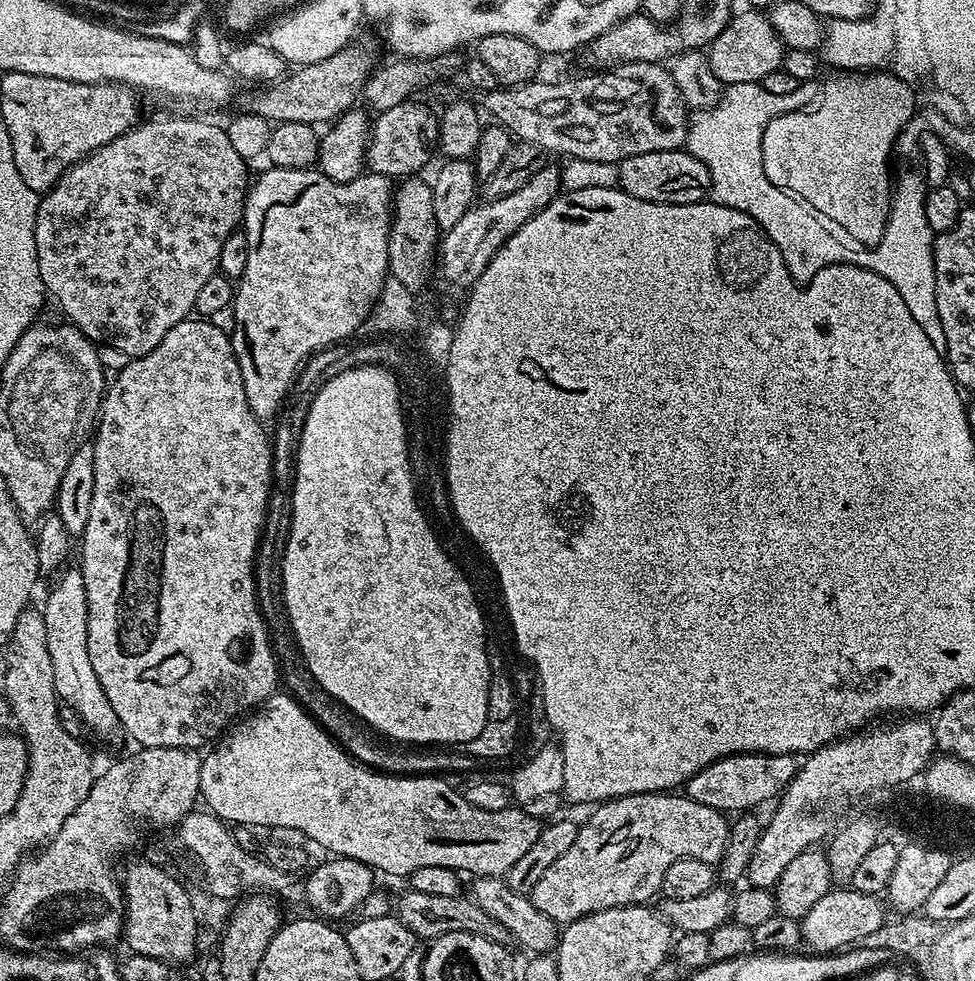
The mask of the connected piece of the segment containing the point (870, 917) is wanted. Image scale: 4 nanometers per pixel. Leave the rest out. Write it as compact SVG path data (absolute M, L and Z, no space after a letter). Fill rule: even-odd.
M851 886L833 887L832 891L820 898L800 921L800 934L803 943L809 944L812 947L809 949L816 954L835 954L841 950L851 949L853 946L859 945L860 940L866 938L866 934L874 934L874 930L878 930L878 926L885 924L886 915L884 916L883 907L885 908L885 905L880 896L871 896Z

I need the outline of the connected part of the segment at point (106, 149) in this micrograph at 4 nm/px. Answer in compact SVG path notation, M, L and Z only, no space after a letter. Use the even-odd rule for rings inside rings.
M176 116L173 120L148 120L137 123L126 134L114 138L114 142L106 142L98 151L92 152L87 160L80 160L70 166L58 178L53 188L40 196L40 205L34 226L34 246L38 250L38 274L44 283L45 293L60 303L67 319L76 325L83 336L101 345L109 344L117 348L124 358L135 358L150 354L178 322L189 319L193 315L198 290L206 283L206 278L217 275L220 267L220 255L226 238L241 227L244 219L244 199L248 196L250 175L249 161L235 152L230 143L227 127L211 124L208 120L187 120L184 116Z

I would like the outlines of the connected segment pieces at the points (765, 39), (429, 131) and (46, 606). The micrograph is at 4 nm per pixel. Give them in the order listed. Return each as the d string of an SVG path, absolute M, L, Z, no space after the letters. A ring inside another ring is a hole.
M760 10L737 11L728 21L722 34L714 38L706 49L710 70L714 70L721 85L756 83L764 81L766 74L781 71L786 51L778 34L768 25L768 17Z
M415 99L404 104L390 106L390 110L379 113L371 121L368 138L366 168L379 176L389 178L412 178L432 160L432 151L438 148L438 116L424 104L416 104Z
M76 566L65 567L55 580L56 585L42 603L42 611L46 622L46 646L50 649L50 662L54 666L56 695L81 716L89 733L112 736L120 728L120 719L114 714L114 706L110 706L110 698L106 698L106 690L102 690L102 682L98 682L98 674L94 674L94 665L90 662L86 582Z

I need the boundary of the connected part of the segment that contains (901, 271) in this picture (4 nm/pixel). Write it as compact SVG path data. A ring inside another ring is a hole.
M726 88L723 92L728 95L728 104L719 100L713 108L697 111L691 117L688 126L687 151L703 162L706 170L710 170L712 190L711 203L721 204L727 208L738 210L754 222L758 222L760 229L776 244L782 254L788 273L797 284L809 284L828 264L853 264L865 268L866 265L878 266L882 274L888 274L896 280L896 289L902 298L906 298L906 306L910 306L910 314L914 314L914 322L926 330L926 338L930 338L934 350L941 354L946 350L946 334L942 330L942 322L938 318L938 298L934 294L934 262L888 262L888 254L880 254L869 247L867 250L847 252L840 248L839 231L833 230L823 219L804 220L800 213L802 204L791 193L780 189L770 182L763 170L762 136L732 136L732 92Z

